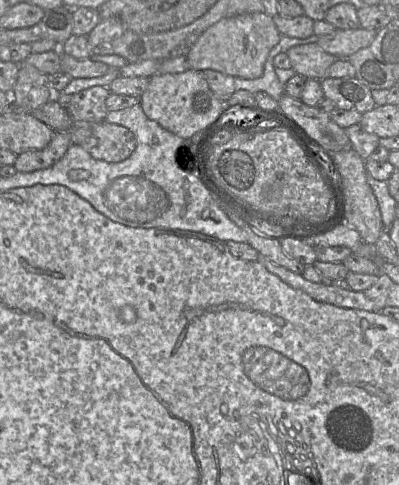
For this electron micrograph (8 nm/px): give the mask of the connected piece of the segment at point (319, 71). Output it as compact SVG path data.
M316 43L293 46L286 54L296 74L320 81L327 77L329 67L337 60Z

